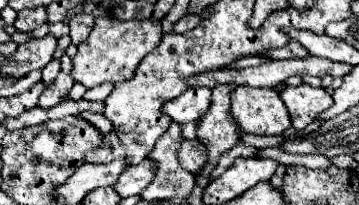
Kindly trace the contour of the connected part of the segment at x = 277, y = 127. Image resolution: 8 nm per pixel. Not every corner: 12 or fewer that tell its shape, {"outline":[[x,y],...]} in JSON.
{"outline":[[238,87],[232,115],[244,133],[280,135],[290,115],[276,89]]}

